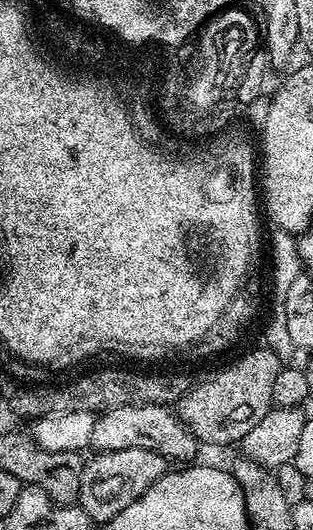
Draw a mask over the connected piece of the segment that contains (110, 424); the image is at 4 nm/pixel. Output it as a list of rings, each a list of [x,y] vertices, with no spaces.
[[[148,403],[145,405],[125,405],[102,412],[93,425],[93,437],[90,446],[99,453],[116,451],[117,449],[133,449],[134,447],[149,449],[150,451],[156,451],[159,455],[166,455],[168,460],[171,461],[175,461],[175,459],[194,460],[191,458],[201,450],[201,444],[195,438],[195,434],[180,423],[178,414],[170,406],[162,407],[161,405],[149,405]]]

